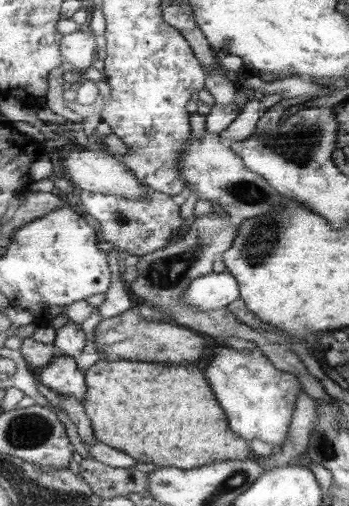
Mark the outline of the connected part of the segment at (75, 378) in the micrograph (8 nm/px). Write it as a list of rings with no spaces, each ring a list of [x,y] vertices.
[[[59,355],[37,372],[39,381],[57,394],[74,396],[80,401],[86,399],[89,391],[86,374],[84,370],[80,371],[74,357]]]

